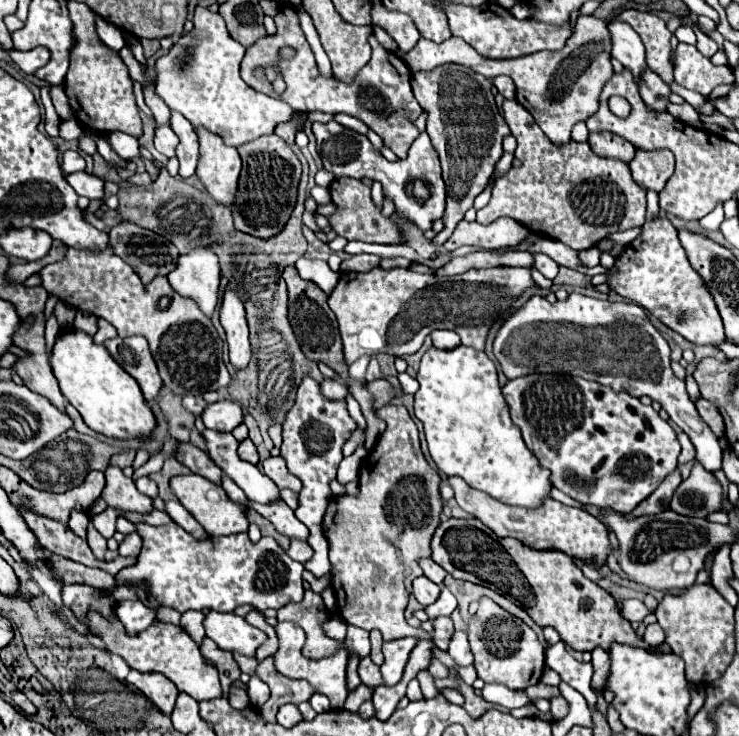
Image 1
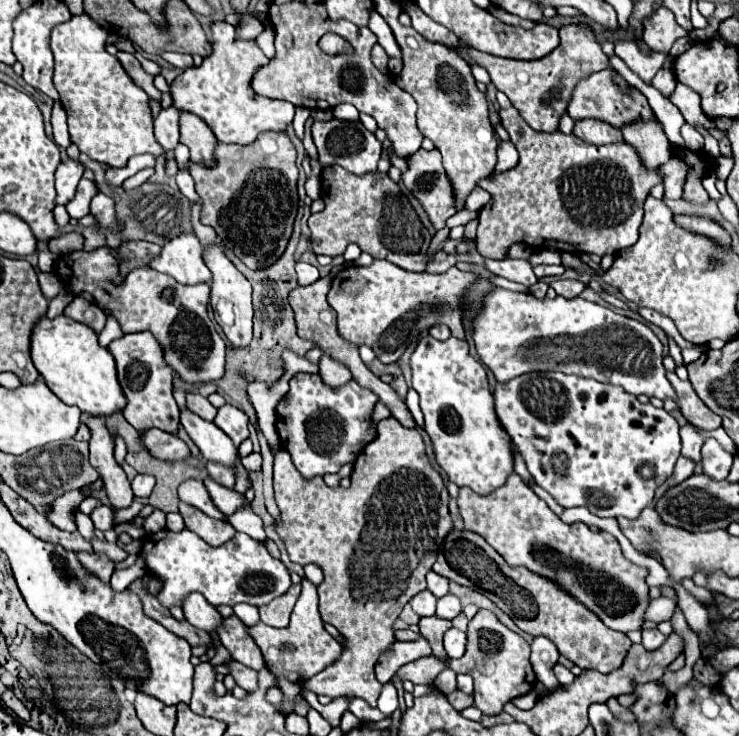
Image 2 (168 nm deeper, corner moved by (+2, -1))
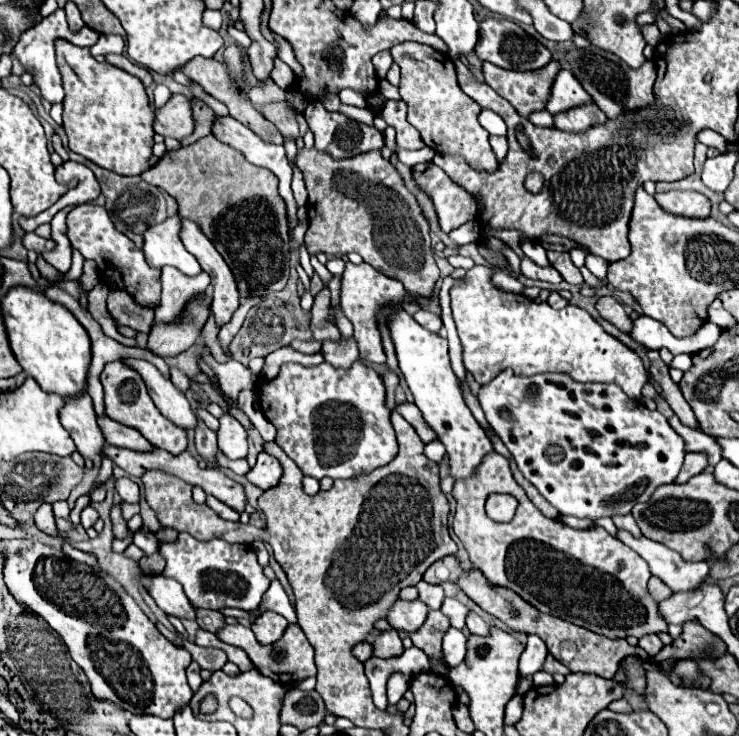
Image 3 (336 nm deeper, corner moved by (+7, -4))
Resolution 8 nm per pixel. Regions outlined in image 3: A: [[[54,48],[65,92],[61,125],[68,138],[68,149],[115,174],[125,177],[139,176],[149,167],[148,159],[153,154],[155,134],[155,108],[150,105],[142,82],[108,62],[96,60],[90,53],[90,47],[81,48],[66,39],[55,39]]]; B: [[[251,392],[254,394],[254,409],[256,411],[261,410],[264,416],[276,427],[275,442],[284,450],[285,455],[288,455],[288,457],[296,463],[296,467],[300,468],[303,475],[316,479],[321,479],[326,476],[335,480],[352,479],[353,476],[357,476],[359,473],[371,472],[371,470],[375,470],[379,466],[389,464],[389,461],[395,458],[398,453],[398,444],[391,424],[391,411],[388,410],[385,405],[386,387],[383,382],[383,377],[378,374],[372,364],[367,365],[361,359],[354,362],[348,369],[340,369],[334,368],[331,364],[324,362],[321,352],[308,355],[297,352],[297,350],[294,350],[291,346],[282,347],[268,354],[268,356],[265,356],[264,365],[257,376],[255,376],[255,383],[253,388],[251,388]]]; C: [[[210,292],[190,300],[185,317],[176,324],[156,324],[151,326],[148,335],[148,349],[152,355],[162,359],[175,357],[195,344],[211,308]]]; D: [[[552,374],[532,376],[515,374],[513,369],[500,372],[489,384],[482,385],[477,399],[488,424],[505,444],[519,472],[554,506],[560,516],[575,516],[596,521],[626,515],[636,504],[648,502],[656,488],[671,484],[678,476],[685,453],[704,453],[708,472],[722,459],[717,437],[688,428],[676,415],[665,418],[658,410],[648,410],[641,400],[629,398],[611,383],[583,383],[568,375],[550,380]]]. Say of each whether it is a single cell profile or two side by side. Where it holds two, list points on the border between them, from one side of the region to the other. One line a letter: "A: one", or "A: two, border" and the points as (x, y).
A: one
B: two, border (323, 362), (312, 367), (287, 362), (259, 391), (258, 405), (261, 409)
C: one
D: two, border (669, 419), (667, 421), (669, 425), (683, 439), (683, 450), (685, 452)

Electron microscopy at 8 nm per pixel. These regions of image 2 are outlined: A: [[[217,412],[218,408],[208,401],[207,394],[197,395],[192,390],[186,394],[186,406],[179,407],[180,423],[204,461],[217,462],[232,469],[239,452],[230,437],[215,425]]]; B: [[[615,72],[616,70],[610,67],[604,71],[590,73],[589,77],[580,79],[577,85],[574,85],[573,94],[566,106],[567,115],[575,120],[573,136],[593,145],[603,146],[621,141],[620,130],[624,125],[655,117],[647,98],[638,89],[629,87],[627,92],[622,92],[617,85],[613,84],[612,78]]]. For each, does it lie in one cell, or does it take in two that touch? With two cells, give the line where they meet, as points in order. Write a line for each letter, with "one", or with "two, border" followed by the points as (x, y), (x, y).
A: two, border (186, 407), (202, 418), (213, 422)
B: two, border (575, 120), (579, 118), (597, 118), (605, 120), (620, 129)

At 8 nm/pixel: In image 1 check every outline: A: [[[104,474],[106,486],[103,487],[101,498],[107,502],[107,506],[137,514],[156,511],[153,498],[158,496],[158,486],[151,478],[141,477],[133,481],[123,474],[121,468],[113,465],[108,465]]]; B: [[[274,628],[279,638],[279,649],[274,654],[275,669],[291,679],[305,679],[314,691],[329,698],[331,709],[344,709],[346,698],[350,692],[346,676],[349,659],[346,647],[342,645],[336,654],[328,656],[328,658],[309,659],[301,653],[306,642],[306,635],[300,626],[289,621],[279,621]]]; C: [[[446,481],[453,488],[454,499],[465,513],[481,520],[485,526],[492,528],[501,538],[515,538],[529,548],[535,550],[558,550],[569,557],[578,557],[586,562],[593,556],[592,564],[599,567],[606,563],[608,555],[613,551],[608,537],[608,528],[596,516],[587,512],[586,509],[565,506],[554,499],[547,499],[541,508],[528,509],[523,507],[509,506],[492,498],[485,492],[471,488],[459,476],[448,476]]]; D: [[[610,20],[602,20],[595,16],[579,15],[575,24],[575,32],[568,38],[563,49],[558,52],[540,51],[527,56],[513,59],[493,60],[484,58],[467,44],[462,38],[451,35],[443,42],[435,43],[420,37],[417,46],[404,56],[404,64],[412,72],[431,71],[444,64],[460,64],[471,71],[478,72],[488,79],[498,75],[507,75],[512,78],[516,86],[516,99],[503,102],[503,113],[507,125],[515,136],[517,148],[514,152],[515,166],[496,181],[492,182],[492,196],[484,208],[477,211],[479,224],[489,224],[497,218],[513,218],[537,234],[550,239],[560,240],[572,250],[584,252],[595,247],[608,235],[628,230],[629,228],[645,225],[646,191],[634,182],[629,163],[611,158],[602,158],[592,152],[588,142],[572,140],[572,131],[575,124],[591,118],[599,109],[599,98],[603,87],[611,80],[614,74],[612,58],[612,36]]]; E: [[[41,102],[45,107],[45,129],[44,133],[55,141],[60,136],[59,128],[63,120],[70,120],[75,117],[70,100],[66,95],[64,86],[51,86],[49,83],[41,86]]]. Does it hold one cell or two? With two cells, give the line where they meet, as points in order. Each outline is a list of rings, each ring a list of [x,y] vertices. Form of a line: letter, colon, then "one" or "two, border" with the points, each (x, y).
A: two, border (135, 481), (135, 486), (152, 499)
B: one
C: one
D: two, border (516, 98), (531, 114), (540, 130), (553, 143), (561, 145), (571, 139)
E: two, border (52, 86), (48, 90), (48, 95), (61, 121)

